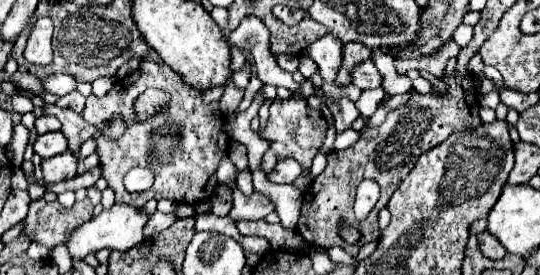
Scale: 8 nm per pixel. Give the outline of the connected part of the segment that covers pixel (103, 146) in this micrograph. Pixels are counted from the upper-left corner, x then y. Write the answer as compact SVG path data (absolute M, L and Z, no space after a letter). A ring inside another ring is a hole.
M141 62L135 72L125 78L115 80L113 88L103 96L87 96L87 104L83 110L83 120L93 124L99 132L95 134L97 152L101 156L103 176L109 182L109 188L115 192L119 204L135 204L143 206L147 200L169 198L177 204L197 204L199 200L207 200L213 196L217 188L217 166L221 158L227 154L229 136L225 134L225 120L219 110L219 104L203 104L201 90L195 90L181 82L181 76L167 68L163 62ZM147 88L161 88L171 94L171 104L161 114L153 116L145 124L137 124L133 120L133 102ZM127 114L127 130L119 140L107 138L103 134L103 124L107 124L113 116ZM135 168L149 168L155 174L155 184L145 192L127 194L123 186L123 176Z

